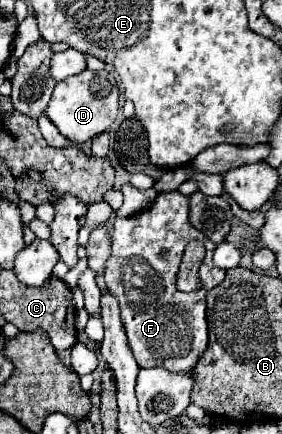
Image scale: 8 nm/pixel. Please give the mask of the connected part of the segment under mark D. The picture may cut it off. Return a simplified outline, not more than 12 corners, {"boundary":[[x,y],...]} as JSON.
{"boundary":[[110,72],[56,84],[46,116],[74,142],[106,132],[118,92]]}

